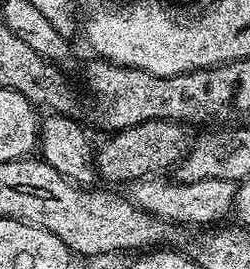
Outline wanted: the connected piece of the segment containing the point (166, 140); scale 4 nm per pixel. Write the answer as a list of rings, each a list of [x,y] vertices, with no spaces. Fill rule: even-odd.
[[[149,121],[136,127],[126,127],[123,131],[110,134],[101,147],[95,151],[96,172],[101,179],[113,183],[138,182],[141,179],[167,173],[187,156],[189,150],[188,128],[182,123]]]

